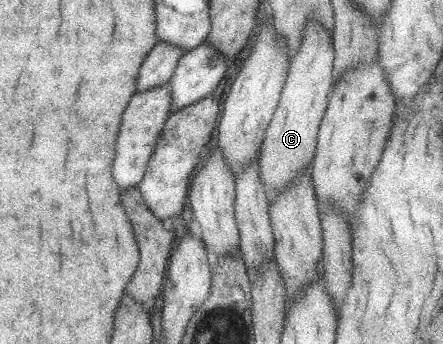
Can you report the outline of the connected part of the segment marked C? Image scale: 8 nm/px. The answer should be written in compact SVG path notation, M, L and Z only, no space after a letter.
M308 19L307 26L303 28L303 36L299 40L299 48L295 56L291 58L287 67L286 80L280 92L280 99L268 123L258 155L259 181L263 184L264 192L268 200L278 195L280 189L284 189L288 183L301 176L303 168L309 167L314 156L317 143L318 127L326 112L327 97L333 88L332 70L335 52L331 46L332 34L325 30L316 19Z

